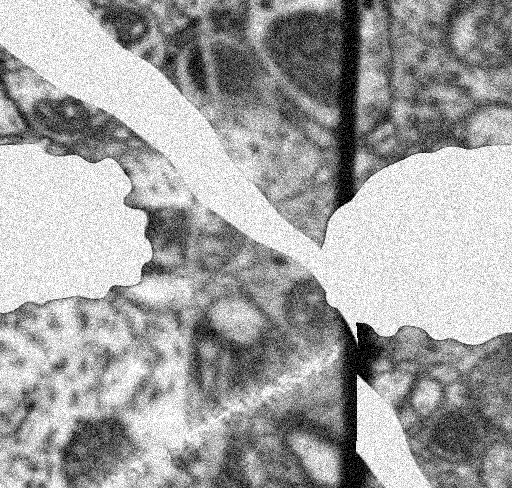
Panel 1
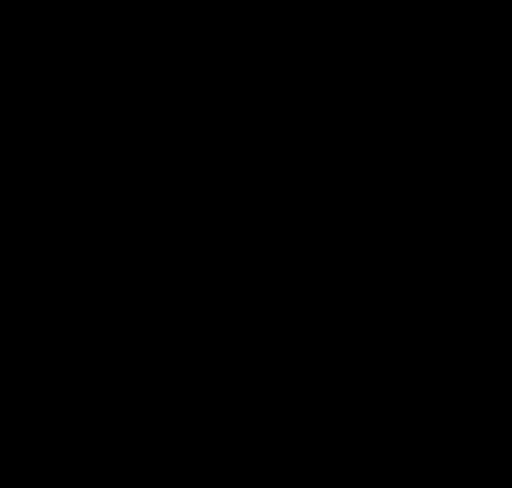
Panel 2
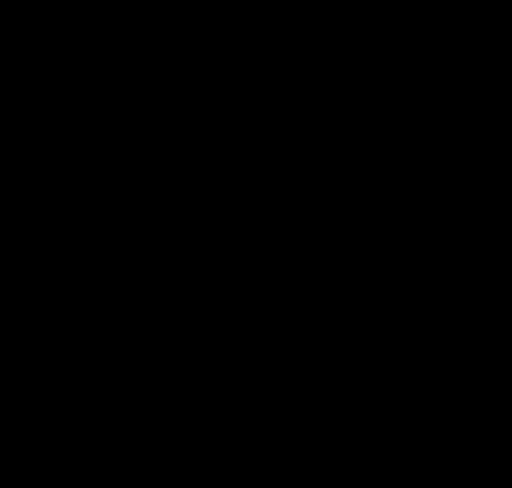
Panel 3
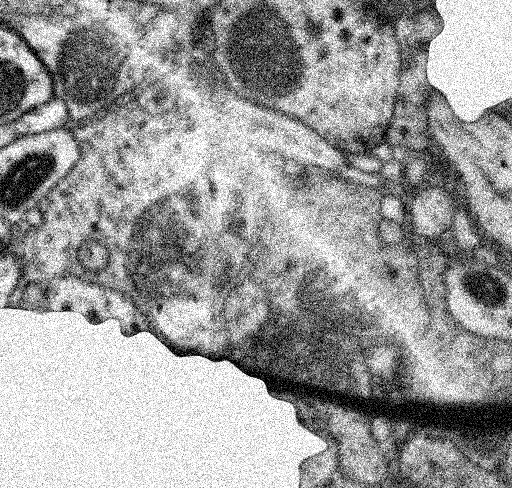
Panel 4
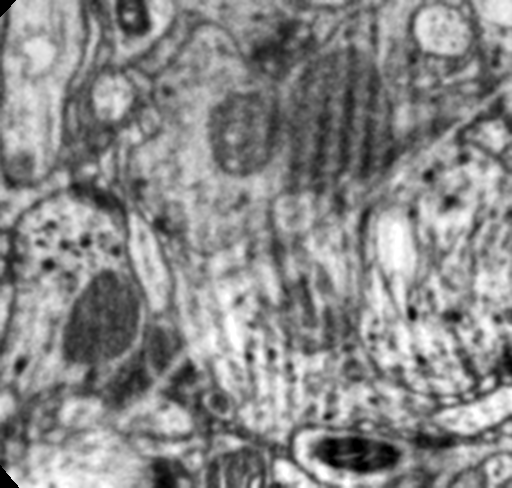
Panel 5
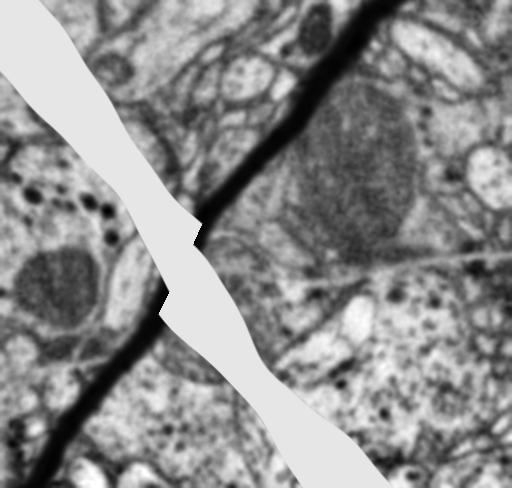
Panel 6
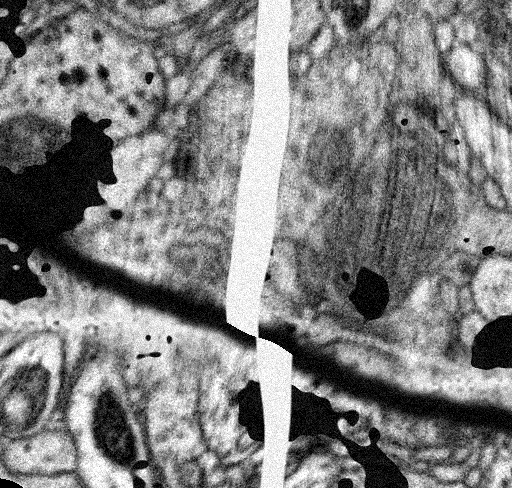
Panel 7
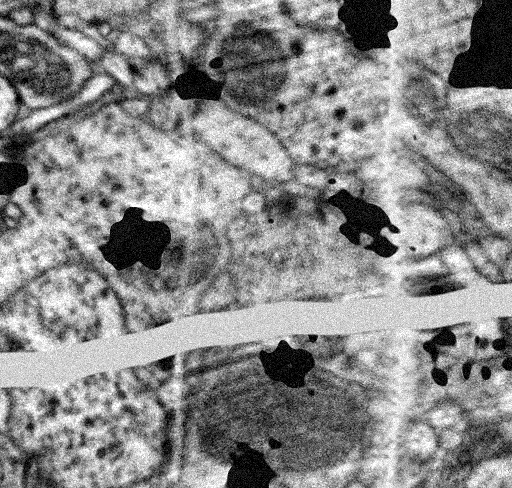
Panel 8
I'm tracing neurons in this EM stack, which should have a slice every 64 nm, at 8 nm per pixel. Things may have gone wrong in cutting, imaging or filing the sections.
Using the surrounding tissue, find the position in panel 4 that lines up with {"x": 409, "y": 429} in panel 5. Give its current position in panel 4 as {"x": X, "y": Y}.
{"x": 11, "y": 240}

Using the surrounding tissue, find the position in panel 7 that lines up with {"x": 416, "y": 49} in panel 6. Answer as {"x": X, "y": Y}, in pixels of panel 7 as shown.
{"x": 478, "y": 143}

